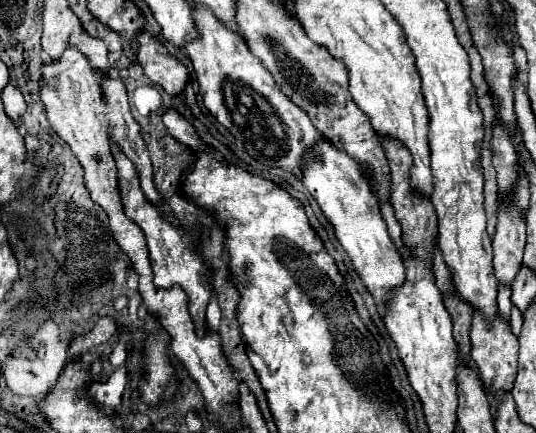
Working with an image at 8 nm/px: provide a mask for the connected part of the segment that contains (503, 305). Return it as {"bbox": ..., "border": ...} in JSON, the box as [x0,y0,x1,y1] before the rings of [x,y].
{"bbox":[497,289,511,321],"border":[[[499,289],[497,303],[499,303],[499,315],[503,321],[509,321],[511,317],[511,289]]]}

